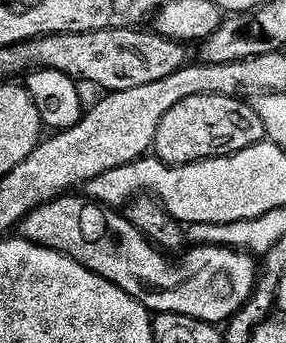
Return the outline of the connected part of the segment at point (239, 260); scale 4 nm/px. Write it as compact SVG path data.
M78 193L61 194L50 203L35 208L22 218L20 230L21 238L27 239L29 243L38 243L56 253L67 255L72 261L84 265L84 269L104 277L104 281L112 281L117 287L124 289L124 293L140 301L147 311L158 315L187 315L205 323L225 324L246 304L260 274L259 260L254 260L249 250L232 247L194 245L181 256L183 259L180 263L173 263L170 260L173 258L146 239L144 233L136 229L136 225L126 220L121 210L106 207L95 199Z

